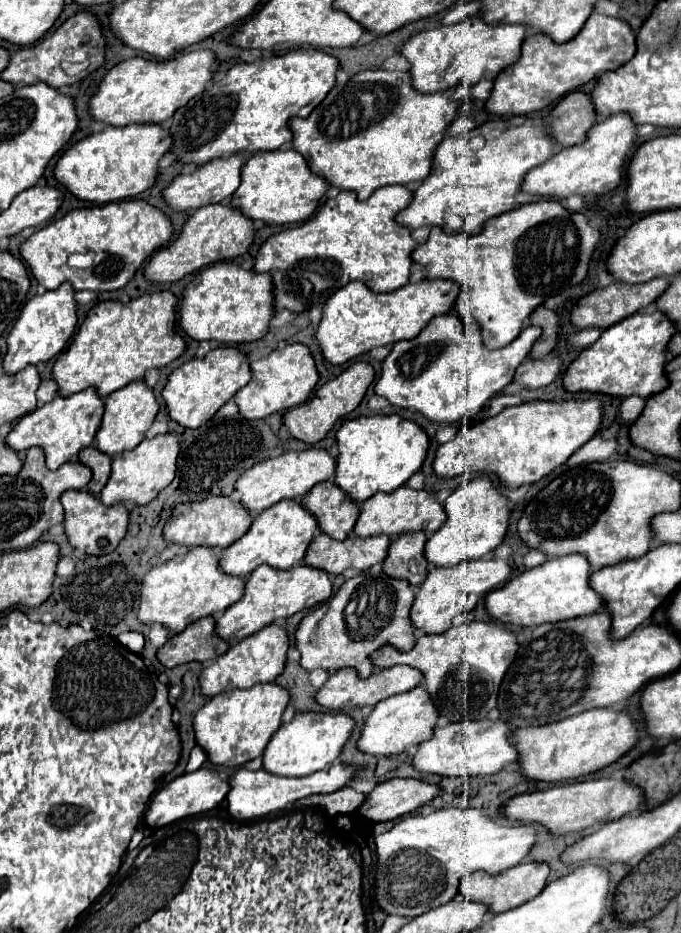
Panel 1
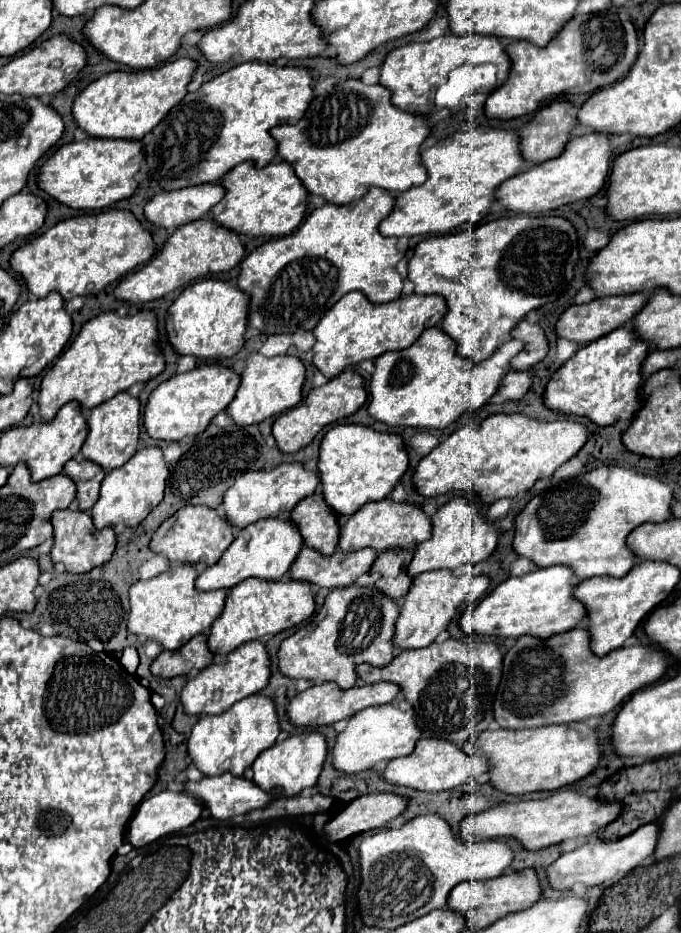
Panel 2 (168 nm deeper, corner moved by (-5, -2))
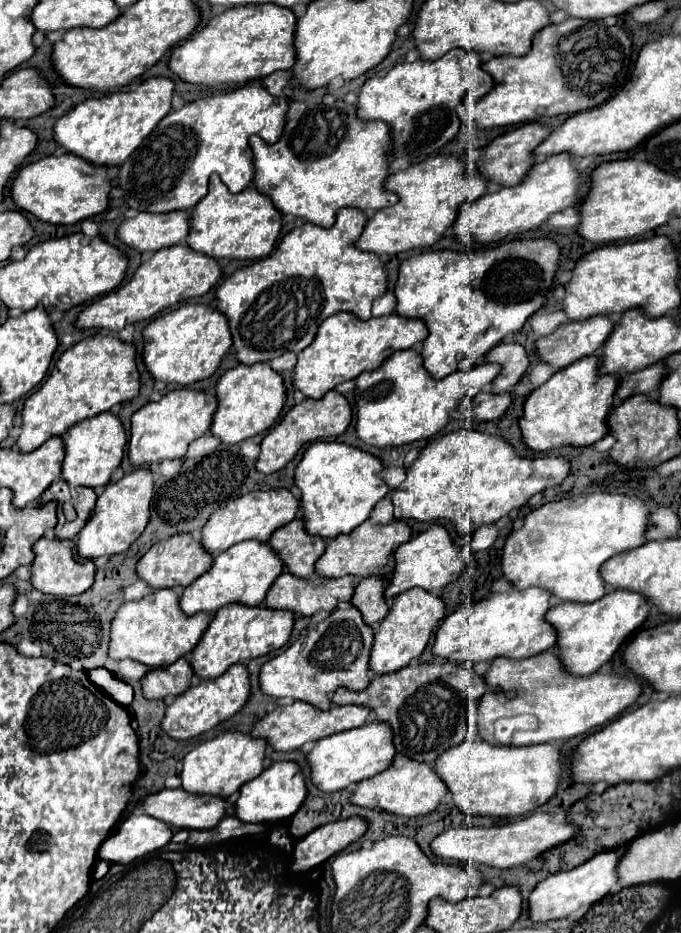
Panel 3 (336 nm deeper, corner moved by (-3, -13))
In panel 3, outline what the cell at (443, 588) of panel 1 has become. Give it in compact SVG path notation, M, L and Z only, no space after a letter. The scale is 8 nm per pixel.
M413 588L395 596L393 602L389 604L389 614L381 620L379 628L375 630L375 640L373 640L373 648L369 656L371 672L377 676L391 674L409 666L411 660L417 660L421 652L425 650L433 628L443 616L445 616L443 600L421 588Z

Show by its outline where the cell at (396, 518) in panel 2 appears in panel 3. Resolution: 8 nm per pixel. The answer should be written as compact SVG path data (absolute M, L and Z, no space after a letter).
M393 520L389 524L371 524L363 522L349 534L341 534L335 540L327 542L327 548L317 560L315 574L323 578L341 578L341 576L355 576L355 578L367 578L367 576L381 576L385 580L391 578L393 572L393 552L411 538L411 528L403 520Z

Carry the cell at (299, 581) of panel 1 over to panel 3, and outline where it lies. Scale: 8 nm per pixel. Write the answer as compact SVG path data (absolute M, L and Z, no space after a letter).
M241 604L223 606L215 612L203 638L191 650L189 664L197 678L211 680L223 674L233 664L241 664L245 660L259 658L273 650L279 650L289 640L291 630L293 630L293 614L287 610L269 610L265 606L249 608Z

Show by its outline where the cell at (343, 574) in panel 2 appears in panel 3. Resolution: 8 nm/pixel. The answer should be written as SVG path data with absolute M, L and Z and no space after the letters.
M283 572L273 586L267 590L265 596L265 606L271 610L289 610L295 616L315 616L319 610L325 612L333 612L337 608L337 602L345 600L349 602L353 596L353 586L355 586L355 578L351 576L343 576L343 578L321 578L321 576L313 576L311 580L299 580L297 576L291 576L289 572Z

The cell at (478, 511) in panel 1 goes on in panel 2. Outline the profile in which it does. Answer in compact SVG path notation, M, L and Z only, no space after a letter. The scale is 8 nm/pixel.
M453 497L433 515L433 537L421 543L415 551L413 561L407 567L411 577L435 569L457 569L461 565L475 565L487 559L499 541L499 529L481 513L477 501L467 497Z

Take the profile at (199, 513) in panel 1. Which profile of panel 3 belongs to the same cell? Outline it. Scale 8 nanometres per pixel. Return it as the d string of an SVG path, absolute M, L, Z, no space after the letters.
M179 534L151 546L147 554L137 562L137 576L153 590L177 588L177 586L187 588L193 580L197 580L203 572L207 572L211 564L213 564L213 556L203 550L201 542L195 542L189 534Z

